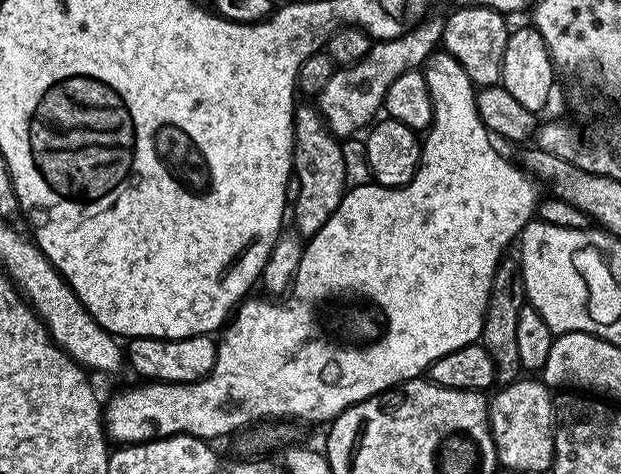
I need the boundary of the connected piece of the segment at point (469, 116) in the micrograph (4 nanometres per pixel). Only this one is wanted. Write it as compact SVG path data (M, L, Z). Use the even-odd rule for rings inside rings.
M435 51L430 54L427 59L424 72L426 74L426 82L428 83L428 95L432 95L432 111L434 112L434 122L431 123L428 132L425 134L424 140L421 142L422 146L422 160L418 163L418 170L416 175L408 182L407 185L402 185L399 189L389 189L386 185L380 185L377 183L369 183L370 185L358 185L355 187L347 188L346 192L342 195L342 202L340 207L336 207L336 211L326 223L324 227L320 227L320 231L316 231L314 236L309 238L305 242L302 250L302 258L300 259L300 265L294 276L294 284L290 286L288 292L281 298L282 301L277 305L277 300L266 299L270 301L250 301L246 299L237 306L236 312L229 318L228 324L225 326L224 334L226 337L218 337L216 344L218 346L218 354L214 360L214 365L210 368L210 374L207 377L201 377L199 381L189 381L183 385L172 385L169 383L138 383L135 389L122 389L110 402L105 402L104 405L104 428L106 430L106 436L111 442L121 443L122 445L134 445L141 441L156 441L159 437L175 437L178 433L189 433L192 437L201 437L203 439L215 439L214 437L226 437L229 433L234 433L237 429L242 429L245 425L253 426L255 423L261 422L263 419L293 419L298 421L323 421L323 423L329 423L334 420L335 417L341 415L349 405L355 405L361 401L367 401L370 397L376 397L379 393L384 392L385 389L393 389L395 385L402 384L403 381L412 381L421 378L423 374L429 370L430 365L436 359L440 359L440 355L448 355L452 351L456 351L460 347L465 345L475 344L482 336L482 320L484 319L484 311L486 310L486 304L488 303L488 291L490 290L490 284L492 283L492 275L496 271L498 262L502 260L506 249L510 244L519 240L520 234L531 221L535 220L536 210L540 200L540 192L538 193L539 186L536 184L535 178L531 177L525 169L514 165L506 157L501 157L500 154L494 150L495 142L492 140L492 134L487 129L486 124L482 121L481 115L478 113L478 95L476 92L476 86L471 81L468 71L464 71L464 67L460 67L460 63L456 63L456 59L452 59L452 55L445 51Z

